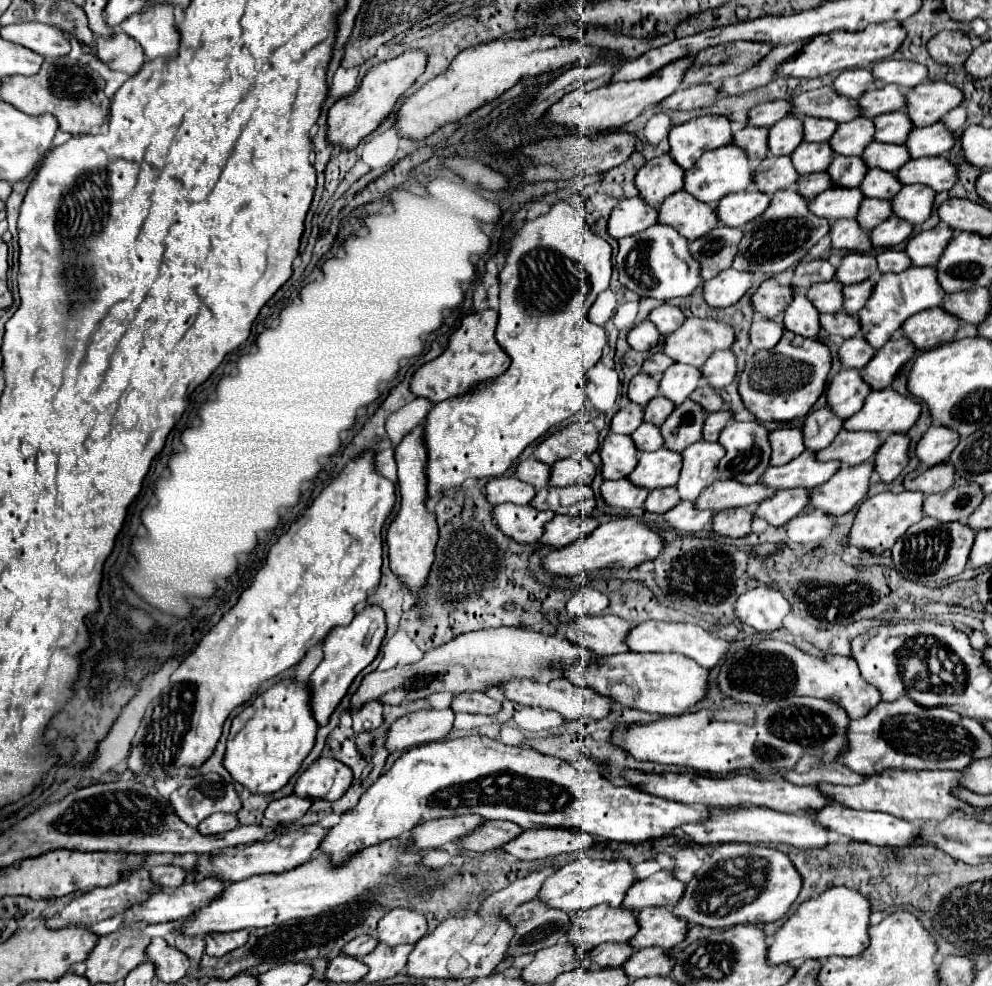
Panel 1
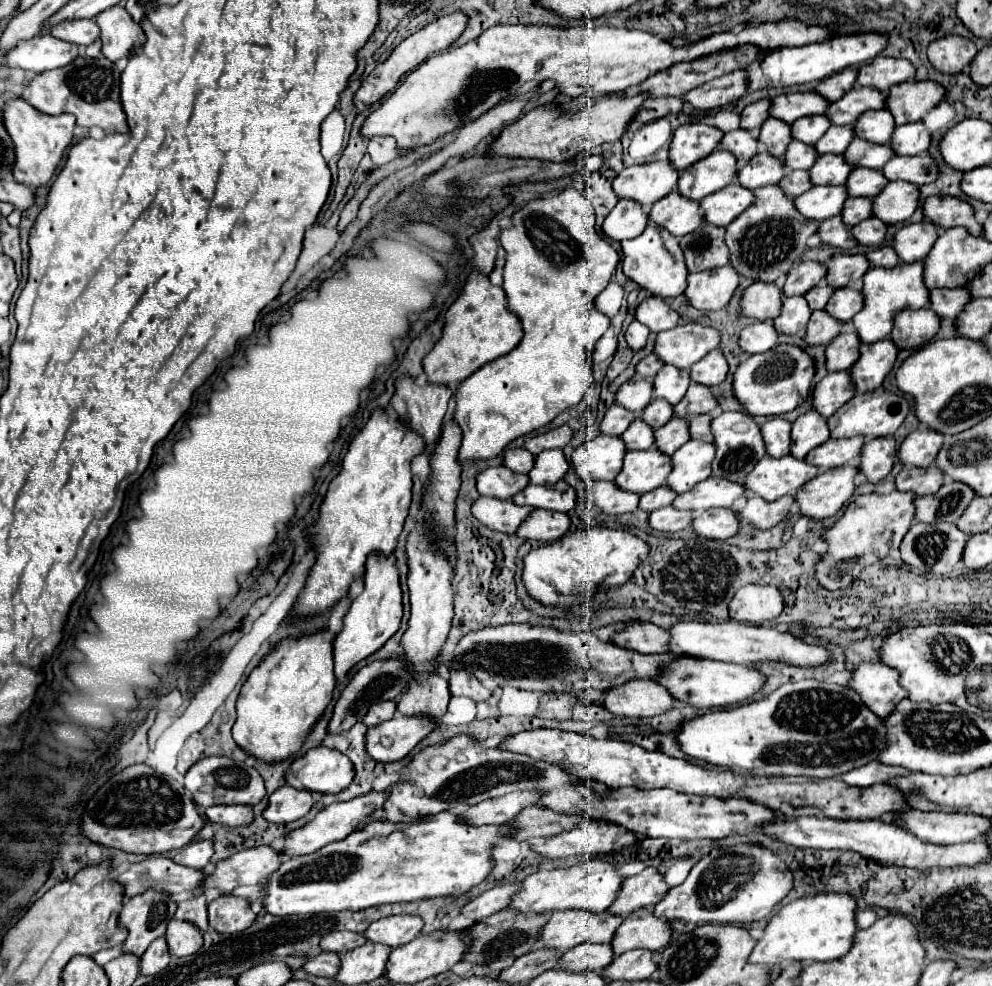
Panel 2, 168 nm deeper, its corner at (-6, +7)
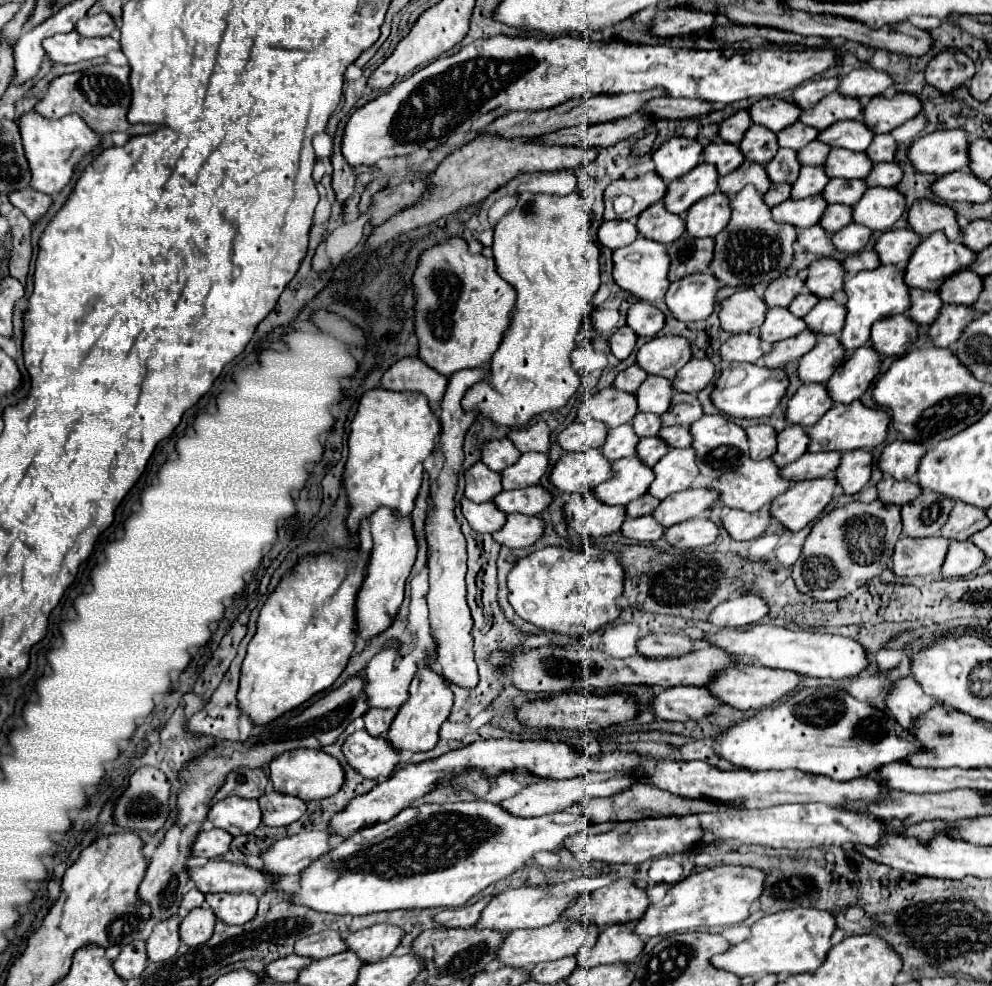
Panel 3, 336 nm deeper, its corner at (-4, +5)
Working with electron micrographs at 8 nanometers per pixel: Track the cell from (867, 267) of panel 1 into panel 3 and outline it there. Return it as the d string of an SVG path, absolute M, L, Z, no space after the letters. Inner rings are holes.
M833 258L813 260L807 266L807 270L809 270L809 276L805 280L805 288L817 298L831 298L833 292L843 288L845 270L841 268L839 260L833 260Z

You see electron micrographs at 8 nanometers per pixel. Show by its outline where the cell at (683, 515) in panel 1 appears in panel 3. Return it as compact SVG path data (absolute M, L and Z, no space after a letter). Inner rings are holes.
M639 516L639 518L627 518L625 524L619 528L621 536L631 538L635 542L655 542L663 536L665 528L653 520L653 516Z

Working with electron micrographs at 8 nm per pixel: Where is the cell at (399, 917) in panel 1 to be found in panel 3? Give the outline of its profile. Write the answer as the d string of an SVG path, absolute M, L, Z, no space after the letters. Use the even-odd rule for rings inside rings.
M377 924L371 928L357 930L345 938L347 950L355 952L363 962L377 962L387 958L401 942L403 930L393 924Z

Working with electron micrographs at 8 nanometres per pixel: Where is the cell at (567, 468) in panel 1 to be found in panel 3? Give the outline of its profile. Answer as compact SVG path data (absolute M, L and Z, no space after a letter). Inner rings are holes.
M527 452L523 454L517 464L511 464L509 468L503 468L499 472L503 490L515 490L515 488L527 488L539 482L539 478L547 470L547 454L539 452Z

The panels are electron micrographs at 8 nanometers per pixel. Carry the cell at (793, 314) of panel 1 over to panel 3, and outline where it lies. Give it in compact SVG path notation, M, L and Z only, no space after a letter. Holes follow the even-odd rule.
M769 308L767 316L765 316L765 322L759 328L759 338L763 342L773 344L773 342L797 336L805 328L807 328L805 320L801 320L797 316L791 316L787 312L787 308Z

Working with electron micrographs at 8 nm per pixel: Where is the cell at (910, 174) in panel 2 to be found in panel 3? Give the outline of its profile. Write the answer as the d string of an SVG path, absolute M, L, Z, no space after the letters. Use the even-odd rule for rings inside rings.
M889 162L889 164L875 164L869 176L865 178L865 184L871 188L873 186L891 188L891 186L897 186L899 180L901 180L901 168L895 162Z

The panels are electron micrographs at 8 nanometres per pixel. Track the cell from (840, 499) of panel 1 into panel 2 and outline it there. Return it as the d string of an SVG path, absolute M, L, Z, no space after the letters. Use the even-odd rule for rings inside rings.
M839 466L829 468L817 474L811 482L803 484L795 498L799 502L801 514L813 518L835 516L843 504L855 494L855 476L859 474L857 466Z

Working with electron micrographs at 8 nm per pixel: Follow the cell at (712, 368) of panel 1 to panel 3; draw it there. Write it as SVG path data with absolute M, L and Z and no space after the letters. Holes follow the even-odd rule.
M689 360L675 376L673 388L681 392L699 392L703 390L715 374L715 366L711 360Z

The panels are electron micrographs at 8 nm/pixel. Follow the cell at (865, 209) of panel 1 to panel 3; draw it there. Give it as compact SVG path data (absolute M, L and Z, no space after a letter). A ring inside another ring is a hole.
M829 204L829 208L825 208L825 216L821 216L819 226L827 228L829 234L835 234L841 228L845 228L849 222L853 222L849 206L845 206L845 204Z

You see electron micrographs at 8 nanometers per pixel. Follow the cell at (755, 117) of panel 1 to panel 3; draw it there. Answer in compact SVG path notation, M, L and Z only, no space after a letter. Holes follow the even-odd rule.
M739 110L733 116L729 116L727 120L723 120L719 124L719 140L729 142L729 144L737 144L743 136L743 132L751 126L751 118L747 110Z

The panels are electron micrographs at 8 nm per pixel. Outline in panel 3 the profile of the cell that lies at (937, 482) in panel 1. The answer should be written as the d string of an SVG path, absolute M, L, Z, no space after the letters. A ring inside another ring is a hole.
M881 480L877 484L877 494L879 494L879 500L883 504L897 504L897 506L903 506L911 500L915 500L919 494L921 494L921 488L909 480L903 480L903 482L897 482L897 480Z

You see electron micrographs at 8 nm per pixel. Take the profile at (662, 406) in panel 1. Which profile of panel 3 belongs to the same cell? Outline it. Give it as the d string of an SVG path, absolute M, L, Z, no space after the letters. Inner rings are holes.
M635 414L633 418L633 430L639 438L643 436L657 436L659 434L659 428L661 428L661 418L657 414Z

